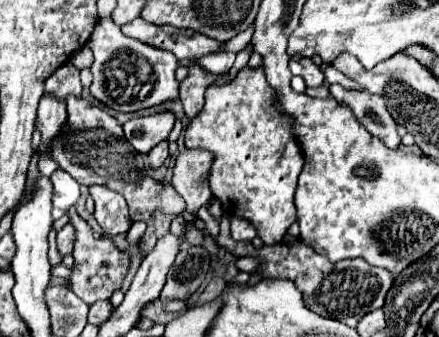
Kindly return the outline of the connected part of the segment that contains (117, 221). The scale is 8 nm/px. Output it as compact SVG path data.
M91 186L89 194L95 200L95 220L107 236L127 234L131 228L131 218L127 212L127 202L119 192L107 190L105 186Z

